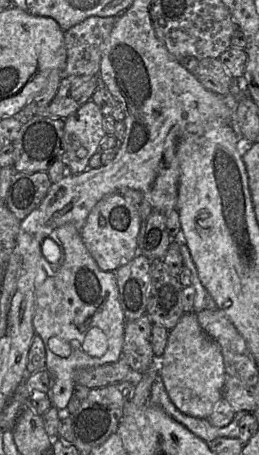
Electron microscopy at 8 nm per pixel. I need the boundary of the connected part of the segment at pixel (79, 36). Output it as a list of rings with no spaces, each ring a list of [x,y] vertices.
[[[91,16],[64,32],[67,53],[63,76],[98,76],[103,43],[118,16]]]

